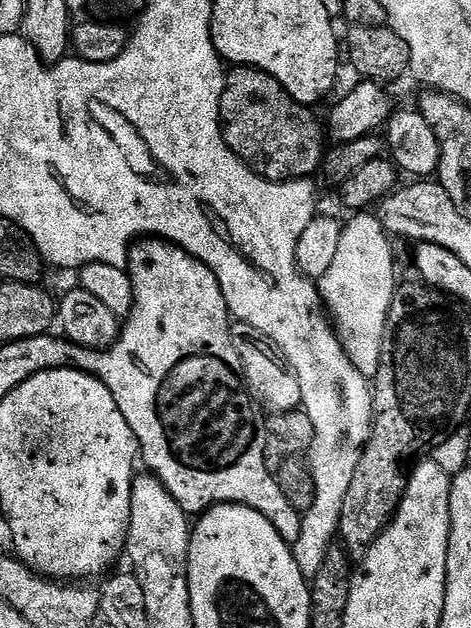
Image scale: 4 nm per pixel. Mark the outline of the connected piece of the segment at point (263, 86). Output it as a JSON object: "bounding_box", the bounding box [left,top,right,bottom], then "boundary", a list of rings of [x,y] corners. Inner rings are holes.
{"bounding_box":[218,66,324,180],"boundary":[[[234,66],[227,71],[226,85],[222,101],[218,107],[218,120],[222,124],[224,142],[246,163],[258,176],[265,180],[300,180],[313,177],[314,171],[324,164],[324,128],[318,125],[311,109],[297,102],[287,94],[267,72],[259,68]]]}

